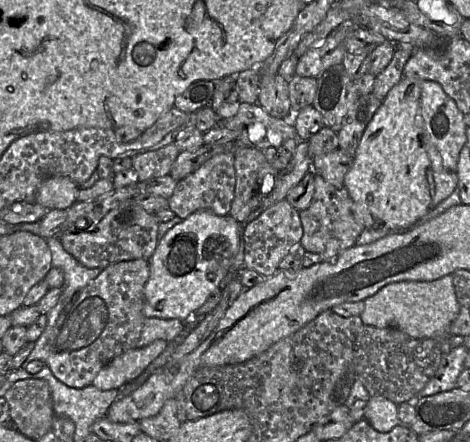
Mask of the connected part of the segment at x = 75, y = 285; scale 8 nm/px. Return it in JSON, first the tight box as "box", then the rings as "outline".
{"box":[43,237,103,341],"outline":[[[50,237],[46,241],[52,257],[52,266],[60,268],[64,272],[61,295],[57,304],[46,314],[48,326],[43,336],[47,336],[48,341],[59,314],[70,302],[73,295],[95,279],[103,269],[87,268],[79,263],[64,250],[58,237]]]}

